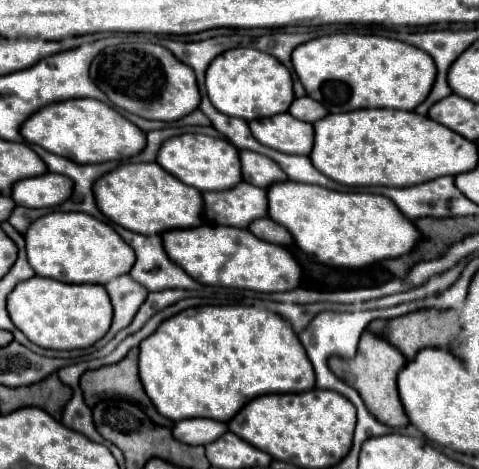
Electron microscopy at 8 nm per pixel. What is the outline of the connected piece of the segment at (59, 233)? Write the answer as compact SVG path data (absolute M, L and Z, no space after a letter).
M52 212L32 222L26 238L28 262L34 272L70 284L106 284L132 268L132 248L106 222L84 212Z

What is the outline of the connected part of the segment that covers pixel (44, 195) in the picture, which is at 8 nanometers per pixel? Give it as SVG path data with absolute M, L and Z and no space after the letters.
M48 172L44 176L26 178L14 184L12 200L26 208L52 208L66 202L72 194L72 180L62 174Z

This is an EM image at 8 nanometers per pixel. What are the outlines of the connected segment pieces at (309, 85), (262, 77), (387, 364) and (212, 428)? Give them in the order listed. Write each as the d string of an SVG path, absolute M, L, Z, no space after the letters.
M322 36L298 46L292 52L292 64L308 96L322 102L328 112L358 108L414 110L426 100L436 80L436 64L424 50L382 36Z
M232 48L216 56L206 72L206 90L208 98L220 112L248 122L288 112L294 100L290 70L274 56L256 48Z
M368 330L362 334L360 344L358 344L358 352L354 358L350 358L350 360L330 358L330 370L340 380L344 380L348 386L356 388L356 392L360 392L366 408L372 412L372 416L376 416L376 420L380 420L382 424L388 424L392 428L408 426L408 416L404 412L404 406L398 396L398 388L396 388L396 376L404 368L404 364L406 364L404 356L394 346L376 338Z
M192 418L192 420L180 420L176 422L172 434L178 442L188 446L204 446L222 436L228 430L226 424L220 424L216 420L204 420L204 418Z

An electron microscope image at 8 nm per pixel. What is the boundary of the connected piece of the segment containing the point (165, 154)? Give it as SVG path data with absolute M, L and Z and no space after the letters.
M182 134L182 136L174 136L174 138L166 140L158 152L156 162L166 172L176 176L184 184L194 186L200 192L222 192L222 190L230 190L242 182L238 150L226 140L210 138L204 134Z

